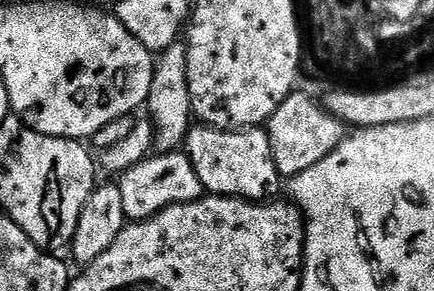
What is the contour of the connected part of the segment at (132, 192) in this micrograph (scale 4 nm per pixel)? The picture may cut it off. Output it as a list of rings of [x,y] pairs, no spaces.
[[[184,153],[154,154],[123,172],[119,186],[123,193],[125,218],[129,221],[150,219],[163,209],[180,203],[193,203],[206,194],[204,185],[199,181],[199,173],[195,173],[195,165],[191,165],[188,155]]]

